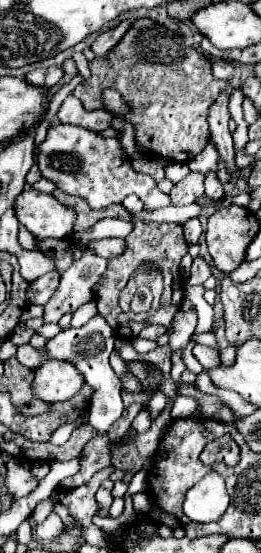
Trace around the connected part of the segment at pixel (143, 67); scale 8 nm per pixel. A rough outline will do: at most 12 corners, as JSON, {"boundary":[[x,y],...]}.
{"boundary":[[135,20],[73,94],[117,90],[143,154],[187,164],[231,82],[179,34]]}

